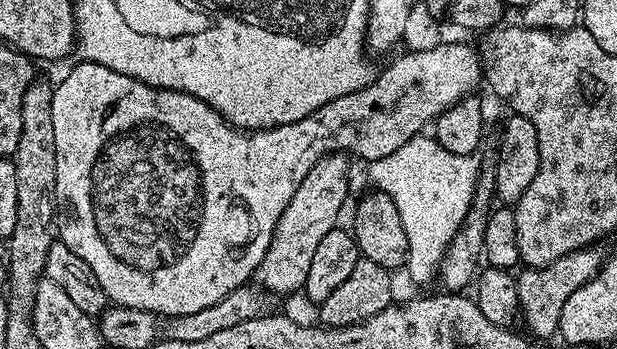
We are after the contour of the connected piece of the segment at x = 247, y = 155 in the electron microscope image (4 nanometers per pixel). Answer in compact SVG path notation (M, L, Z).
M445 42L443 46L438 46L425 51L410 51L405 50L404 55L400 55L384 72L377 74L371 83L367 83L362 89L358 89L354 93L346 93L342 97L338 97L332 101L327 107L319 107L316 111L312 111L306 117L302 117L298 123L287 123L278 127L267 127L265 131L253 131L245 133L243 130L232 126L228 120L222 118L218 112L206 101L202 101L198 97L194 97L190 93L182 93L181 91L171 91L170 89L162 89L161 87L151 87L142 81L138 81L134 77L126 77L122 73L118 73L114 69L106 69L106 65L98 65L97 63L77 62L77 67L65 77L59 84L55 84L52 93L52 112L54 113L54 149L58 157L58 177L56 178L56 198L62 204L62 222L58 227L59 242L65 243L70 249L74 249L74 253L78 253L78 257L82 257L82 261L86 261L86 265L90 265L90 269L94 273L94 277L98 277L98 285L102 285L102 289L108 295L109 300L115 306L129 307L130 309L142 309L143 311L151 311L157 317L171 317L174 315L185 315L186 313L198 313L198 309L207 309L210 305L214 305L214 301L222 301L222 297L226 297L226 293L230 293L234 289L245 286L255 276L258 265L262 261L262 257L266 257L266 249L270 249L270 241L274 237L274 229L278 225L278 217L282 217L282 209L286 209L286 205L290 205L290 197L294 197L294 189L298 189L298 185L302 181L302 177L306 177L306 173L310 173L310 169L314 169L314 165L318 165L318 161L322 156L329 153L351 153L353 156L358 151L364 151L364 160L367 155L376 155L376 151L390 151L394 153L398 149L402 149L402 145L406 145L415 137L421 134L425 129L424 126L431 124L442 114L447 107L453 107L459 99L467 99L473 94L472 91L479 83L482 83L482 60L479 50L475 46L472 47L468 43L451 43Z

